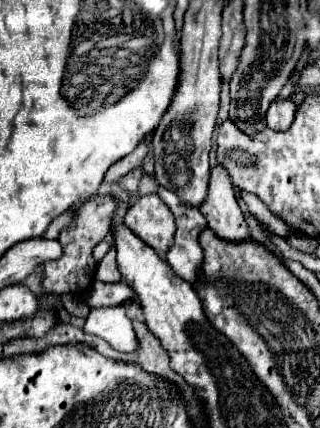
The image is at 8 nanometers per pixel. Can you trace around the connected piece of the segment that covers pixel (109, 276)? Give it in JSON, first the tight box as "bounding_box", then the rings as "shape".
{"bounding_box":[95,249,121,283],"shape":[[[111,249],[97,265],[95,271],[95,279],[103,281],[103,283],[117,283],[121,279],[121,273],[117,269],[117,261],[115,261],[115,249]]]}

